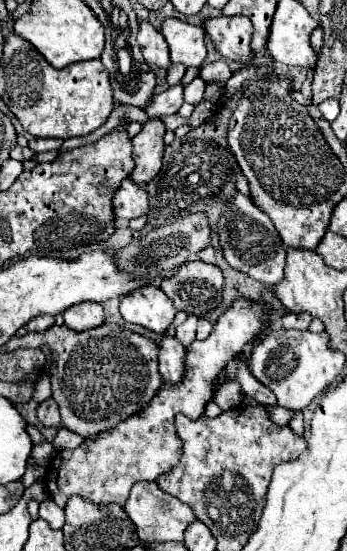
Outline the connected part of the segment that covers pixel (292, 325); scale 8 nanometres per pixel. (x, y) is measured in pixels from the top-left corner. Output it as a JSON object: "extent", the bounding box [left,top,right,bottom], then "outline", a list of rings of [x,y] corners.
{"extent":[282,313,312,331],"outline":[[[286,313],[282,317],[282,327],[284,329],[298,329],[298,331],[306,331],[308,325],[312,321],[310,313]]]}

